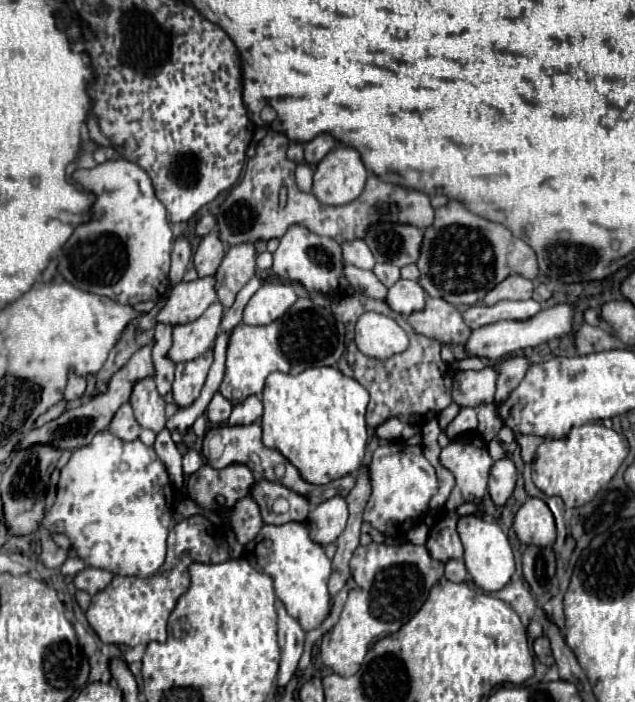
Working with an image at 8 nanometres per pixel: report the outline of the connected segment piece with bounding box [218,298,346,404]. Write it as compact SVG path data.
M298 298L296 304L292 304L292 308L272 324L238 324L230 332L226 352L226 374L218 390L232 404L240 404L252 394L262 394L264 380L270 372L280 370L288 374L298 374L310 366L336 366L344 348L344 324L338 322L328 308L314 304L310 298Z

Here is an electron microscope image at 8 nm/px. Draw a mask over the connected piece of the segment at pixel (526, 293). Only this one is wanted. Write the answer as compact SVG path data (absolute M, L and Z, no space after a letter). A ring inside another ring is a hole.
M508 276L484 296L484 304L492 306L500 300L528 300L532 298L532 290L532 280L526 280L522 276Z

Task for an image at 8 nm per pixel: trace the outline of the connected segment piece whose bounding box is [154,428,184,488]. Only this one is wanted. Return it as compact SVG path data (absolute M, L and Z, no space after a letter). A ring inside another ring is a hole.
M164 428L158 436L156 436L156 444L154 444L154 450L158 454L158 458L166 464L166 470L170 474L170 480L176 488L182 488L182 456L176 448L176 444L172 442L170 438L170 430Z

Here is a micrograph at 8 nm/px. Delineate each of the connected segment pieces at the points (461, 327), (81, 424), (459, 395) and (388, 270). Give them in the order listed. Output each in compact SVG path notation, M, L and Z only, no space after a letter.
M428 296L426 306L420 312L412 312L408 322L416 334L424 334L446 346L462 346L470 336L462 314L442 298Z
M144 346L140 348L140 352L136 352L132 356L132 360L128 360L128 364L124 368L120 368L120 372L116 372L112 376L112 380L108 382L108 388L106 392L98 392L94 394L86 404L78 406L78 408L70 408L66 412L62 412L58 418L46 422L44 426L40 428L32 428L24 438L20 438L14 446L14 450L20 450L20 448L32 448L32 444L48 444L52 448L58 448L58 450L76 450L80 446L86 446L94 434L102 432L108 428L114 412L124 404L128 402L130 394L132 394L132 386L136 380L142 380L150 374L154 374L154 364L152 364L152 358L150 358L150 346Z
M492 368L484 370L456 371L452 383L452 399L460 408L476 407L482 402L492 404L496 390L496 372Z
M376 264L376 268L372 268L372 272L376 274L376 278L378 278L386 288L390 288L394 282L400 280L400 268L394 266L394 264Z

